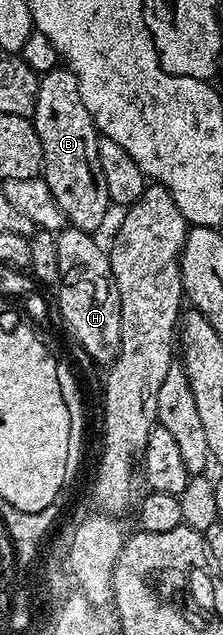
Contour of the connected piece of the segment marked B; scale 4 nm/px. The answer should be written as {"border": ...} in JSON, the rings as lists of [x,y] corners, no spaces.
{"border":[[[60,67],[40,76],[33,120],[43,152],[41,176],[53,199],[57,199],[57,207],[61,207],[64,218],[74,228],[98,234],[107,217],[107,208],[112,208],[113,202],[107,194],[105,175],[97,159],[101,134],[95,128],[91,113],[85,111],[85,103],[81,103],[79,80],[70,69]]]}

